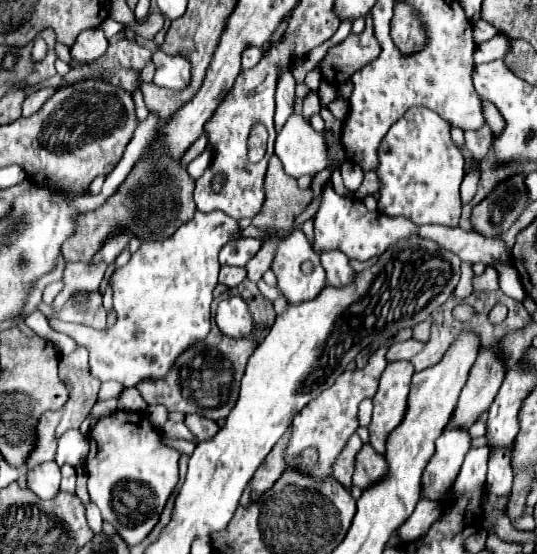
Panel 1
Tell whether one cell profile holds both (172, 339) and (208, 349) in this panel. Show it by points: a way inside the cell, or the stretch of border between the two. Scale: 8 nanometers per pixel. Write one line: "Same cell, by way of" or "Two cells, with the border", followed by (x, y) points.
Two cells, with the border (162, 378), (166, 377), (171, 366), (174, 366), (175, 360), (189, 346), (194, 345), (195, 342), (203, 341), (207, 334), (210, 334), (212, 328)

